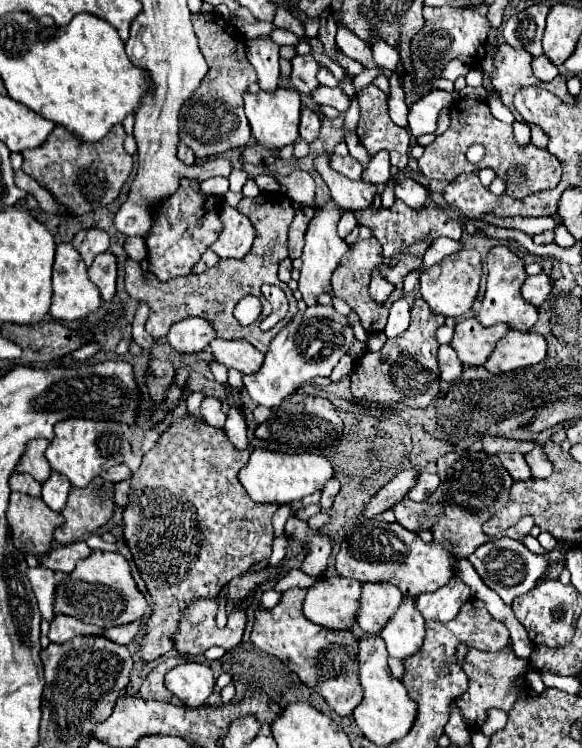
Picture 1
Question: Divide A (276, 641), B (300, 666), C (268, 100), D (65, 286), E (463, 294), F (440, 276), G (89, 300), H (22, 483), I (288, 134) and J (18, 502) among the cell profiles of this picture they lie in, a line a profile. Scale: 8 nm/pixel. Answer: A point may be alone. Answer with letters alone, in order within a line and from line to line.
A B
C I
D G
E F
H
J

